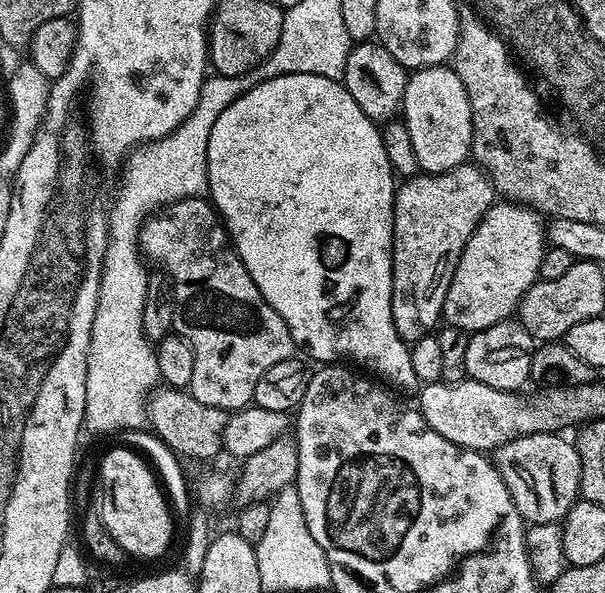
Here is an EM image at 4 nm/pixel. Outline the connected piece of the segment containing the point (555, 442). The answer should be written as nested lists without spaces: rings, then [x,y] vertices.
[[[539,432],[514,439],[495,453],[495,464],[502,473],[518,513],[528,524],[549,524],[565,519],[580,496],[580,457],[578,448],[556,432]]]

